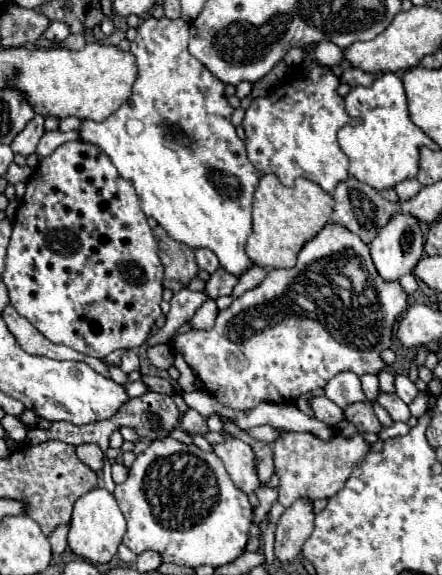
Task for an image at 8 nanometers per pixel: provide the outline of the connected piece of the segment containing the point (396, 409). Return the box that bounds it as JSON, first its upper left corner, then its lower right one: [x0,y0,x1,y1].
[374,392,410,422]

